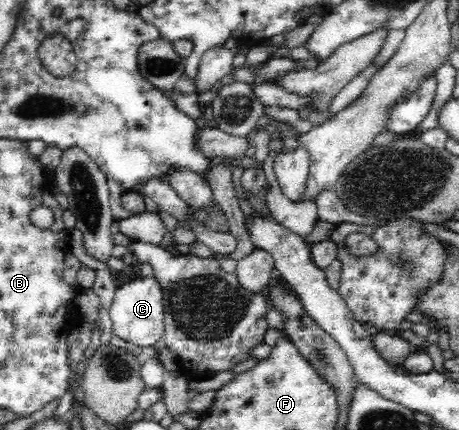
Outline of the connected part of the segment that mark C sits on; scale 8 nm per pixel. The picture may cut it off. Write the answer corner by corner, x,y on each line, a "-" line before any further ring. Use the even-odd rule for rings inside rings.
154,276
135,278
115,291
108,308
112,320
112,333
132,345
144,348
147,353
152,352
165,330
163,308
162,288
156,278

